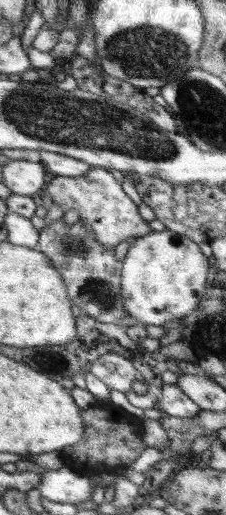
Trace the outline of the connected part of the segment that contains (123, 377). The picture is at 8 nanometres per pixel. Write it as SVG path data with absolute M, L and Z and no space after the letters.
M111 352L99 356L92 363L90 372L106 384L108 390L113 389L120 393L130 390L139 376L128 359Z

